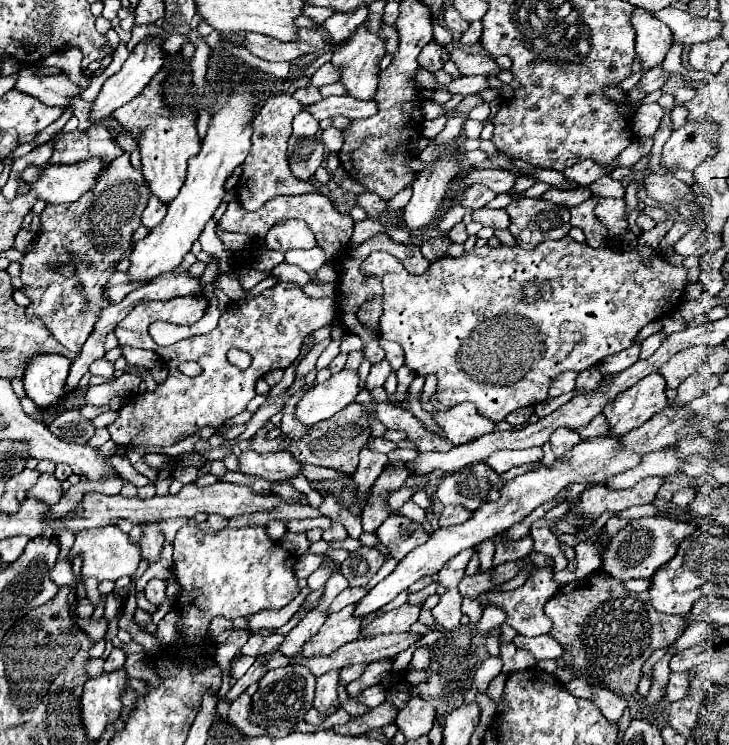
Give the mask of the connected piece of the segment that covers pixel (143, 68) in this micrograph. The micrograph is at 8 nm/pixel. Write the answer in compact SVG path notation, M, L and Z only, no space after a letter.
M145 38L143 42L139 42L139 44L135 46L135 50L131 52L131 56L125 60L123 68L121 68L117 74L113 74L111 78L107 78L107 82L103 84L99 96L93 100L93 108L91 108L91 112L89 112L89 122L91 122L91 124L97 124L97 122L101 122L101 120L113 116L113 112L115 112L117 108L121 108L123 104L127 104L129 100L133 100L133 98L149 84L149 80L151 80L151 78L159 72L159 68L163 66L163 52L161 52L159 46L161 46L161 40L159 40L159 38Z

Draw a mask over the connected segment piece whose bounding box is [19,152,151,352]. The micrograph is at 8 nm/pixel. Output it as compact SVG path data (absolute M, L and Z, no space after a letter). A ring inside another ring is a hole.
M129 152L115 158L77 202L47 204L41 212L43 230L39 232L35 246L19 260L23 292L31 300L25 314L41 318L57 342L73 352L81 350L87 336L93 332L101 310L109 306L105 286L115 272L117 262L129 248L131 234L139 228L141 214L151 198L149 184L141 170L131 166L129 158ZM59 264L73 264L73 276L63 276L55 268Z

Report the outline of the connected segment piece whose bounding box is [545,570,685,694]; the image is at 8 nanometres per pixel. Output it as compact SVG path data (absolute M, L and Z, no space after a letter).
M603 570L563 586L545 604L545 614L553 622L549 634L563 646L561 668L575 678L583 676L615 694L625 684L627 666L643 666L653 650L673 644L685 630L681 616L657 612L647 592L629 592Z

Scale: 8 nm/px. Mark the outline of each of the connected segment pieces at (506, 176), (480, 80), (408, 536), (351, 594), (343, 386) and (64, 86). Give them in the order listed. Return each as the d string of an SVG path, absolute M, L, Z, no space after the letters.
M473 168L469 170L469 174L463 178L463 184L465 186L471 186L473 182L481 182L485 184L487 188L491 188L493 192L501 194L501 192L509 192L515 184L519 176L515 172L509 172L509 170L485 170L485 168Z
M463 76L461 80L453 80L449 86L437 86L437 88L447 88L453 94L477 94L489 88L489 80L485 76Z
M393 514L389 516L379 528L377 528L377 538L383 546L387 546L389 554L395 560L403 560L413 548L425 544L429 538L427 532L423 530L421 524L409 520L407 516Z
M345 588L345 592L341 592L341 594L333 600L333 604L329 606L327 613L331 614L335 612L335 610L341 610L341 608L349 606L349 604L355 604L355 602L359 602L365 594L367 594L367 588Z
M337 372L327 382L313 386L303 394L295 406L295 418L305 426L315 426L317 422L331 418L359 394L359 376L357 372Z
M33 66L21 68L17 72L15 90L25 92L37 100L43 100L43 104L47 106L61 106L61 108L67 106L69 96L81 94L79 86L75 86L65 74L41 76L35 72Z

